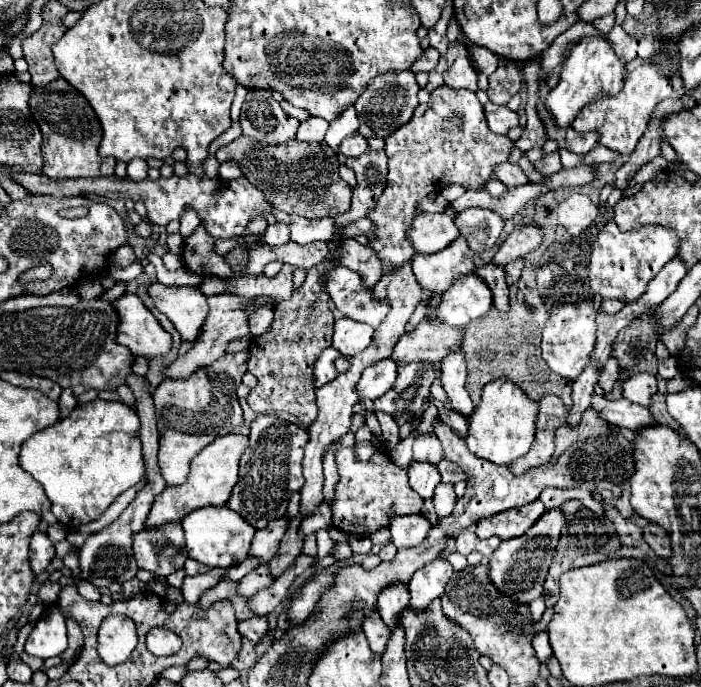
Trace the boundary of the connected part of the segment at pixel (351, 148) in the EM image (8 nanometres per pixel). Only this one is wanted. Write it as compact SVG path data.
M357 133L345 137L343 143L341 143L341 147L339 147L339 151L341 151L345 157L359 157L359 155L365 153L367 149L369 149L367 139L361 137L361 135L357 135Z

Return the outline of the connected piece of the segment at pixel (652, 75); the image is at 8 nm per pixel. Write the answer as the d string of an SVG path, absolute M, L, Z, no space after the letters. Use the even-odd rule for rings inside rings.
M651 63L637 67L633 73L627 73L623 83L625 85L617 95L603 95L603 97L597 97L595 101L591 101L589 105L585 105L571 127L579 133L599 131L601 145L605 145L621 155L631 155L647 127L653 107L667 97L679 97L679 95L675 93L671 81L661 75L659 65L651 65Z

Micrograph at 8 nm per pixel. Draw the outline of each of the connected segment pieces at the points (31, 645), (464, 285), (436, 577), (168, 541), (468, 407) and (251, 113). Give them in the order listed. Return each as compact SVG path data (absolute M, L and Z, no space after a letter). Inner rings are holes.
M51 605L43 611L35 629L27 637L25 653L39 657L39 659L49 659L49 657L61 655L65 649L67 649L65 619L63 619L59 607Z
M471 273L459 277L459 281L455 281L455 285L443 293L435 319L451 327L465 327L467 323L483 317L491 307L491 289L479 275Z
M435 559L431 561L431 565L425 565L423 569L419 569L419 573L415 573L415 577L411 577L407 589L411 595L411 609L425 609L433 599L441 597L445 591L445 585L449 581L453 573L453 567L443 559Z
M165 523L159 527L145 527L133 535L133 553L139 569L151 571L159 577L183 567L187 559L185 537L179 523Z
M461 347L451 349L441 359L441 383L443 383L443 389L447 391L447 395L451 399L453 409L467 417L473 413L473 403L471 403L469 393L465 389L465 377L467 377L465 351Z
M251 89L241 107L241 129L245 137L259 143L281 145L295 139L299 121L281 109L271 91Z

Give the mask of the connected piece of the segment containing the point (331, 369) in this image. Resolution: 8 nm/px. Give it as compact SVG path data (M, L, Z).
M327 347L327 349L321 353L321 357L315 361L313 375L315 375L315 383L317 383L317 387L329 383L331 379L335 379L335 377L339 375L337 369L335 369L335 359L337 359L339 355L341 355L339 349L335 349L335 347Z

